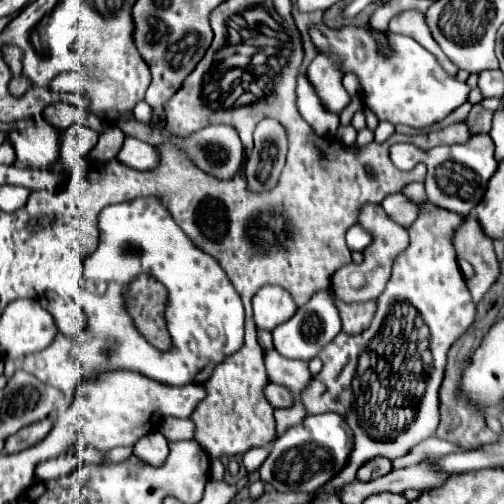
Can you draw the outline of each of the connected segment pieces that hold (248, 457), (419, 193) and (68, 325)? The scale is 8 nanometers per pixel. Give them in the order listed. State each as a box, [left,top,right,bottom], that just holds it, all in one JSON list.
[[244,445,270,473],[404,183,426,203],[40,297,86,337]]

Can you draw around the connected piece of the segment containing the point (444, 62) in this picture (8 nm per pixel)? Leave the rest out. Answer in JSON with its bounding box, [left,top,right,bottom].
[388,9,458,75]

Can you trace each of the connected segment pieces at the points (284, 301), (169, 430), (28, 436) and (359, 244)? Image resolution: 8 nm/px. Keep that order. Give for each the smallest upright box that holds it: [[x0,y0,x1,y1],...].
[[254,285,298,331],[160,417,194,441],[2,419,52,455],[346,225,372,252]]

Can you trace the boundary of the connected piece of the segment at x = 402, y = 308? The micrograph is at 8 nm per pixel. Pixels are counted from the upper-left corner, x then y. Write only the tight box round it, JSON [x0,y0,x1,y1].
[302,201,476,487]

